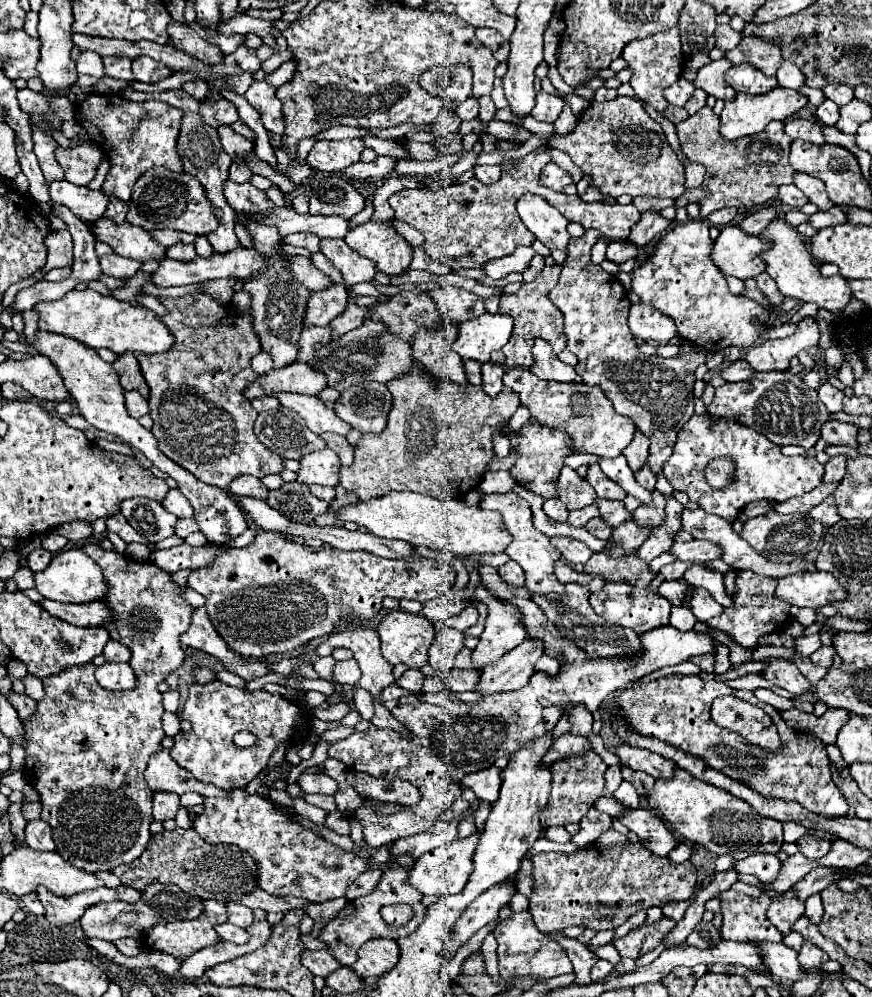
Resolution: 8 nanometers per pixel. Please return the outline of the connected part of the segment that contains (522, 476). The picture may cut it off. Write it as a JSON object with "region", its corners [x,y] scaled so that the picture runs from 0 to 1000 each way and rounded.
{"region":[[[608,419],[594,433],[587,433],[583,427],[585,421],[580,421],[573,427],[573,433],[585,441],[585,451],[594,455],[589,467],[583,471],[585,477],[601,489],[610,491],[612,495],[619,495],[622,499],[638,499],[638,483],[640,483],[640,473],[647,469],[647,459],[658,455],[658,441],[649,437],[649,433],[626,429],[624,425],[615,425],[612,419]]]}

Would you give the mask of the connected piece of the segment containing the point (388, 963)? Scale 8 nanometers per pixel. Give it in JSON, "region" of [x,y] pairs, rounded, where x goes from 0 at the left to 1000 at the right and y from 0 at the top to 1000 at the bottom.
{"region":[[[429,941],[411,953],[411,963],[401,969],[401,973],[411,981],[422,981],[422,979],[438,979],[440,975],[450,973],[456,965],[456,947],[452,943],[438,943]]]}

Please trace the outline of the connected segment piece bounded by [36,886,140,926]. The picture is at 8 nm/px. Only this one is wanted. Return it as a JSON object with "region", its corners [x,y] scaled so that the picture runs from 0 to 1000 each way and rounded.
{"region":[[[115,889],[115,891],[108,891],[108,893],[99,893],[94,897],[80,899],[80,901],[62,899],[60,895],[53,895],[53,891],[41,891],[41,897],[53,911],[53,917],[50,917],[53,923],[62,929],[76,929],[76,927],[83,927],[83,925],[92,923],[94,915],[103,907],[131,905],[131,903],[156,905],[161,901],[161,895],[154,893],[154,891],[147,891],[147,889],[138,889],[133,893]]]}

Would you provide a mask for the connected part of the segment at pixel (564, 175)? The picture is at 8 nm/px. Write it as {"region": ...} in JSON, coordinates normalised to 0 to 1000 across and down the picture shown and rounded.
{"region":[[[631,162],[622,169],[622,175],[619,175],[619,185],[622,187],[626,187],[631,191],[638,191],[638,193],[644,193],[644,189],[654,183],[656,183],[656,177],[649,171],[644,171],[640,164]]]}

